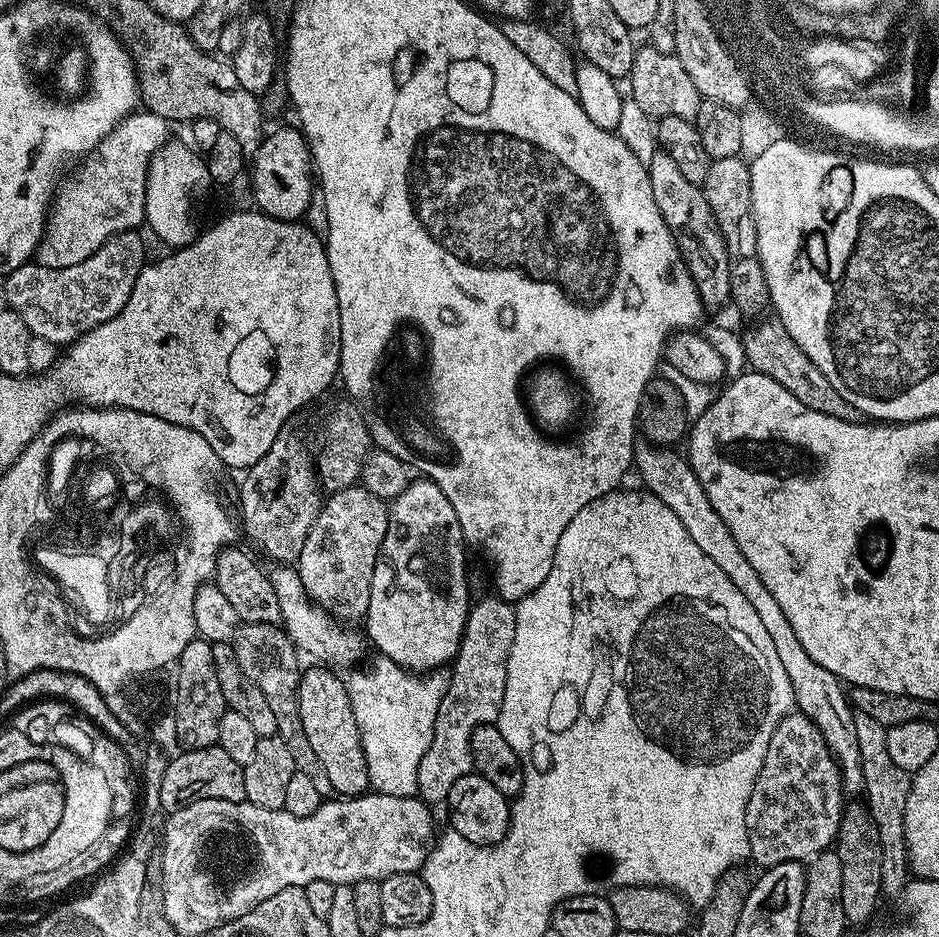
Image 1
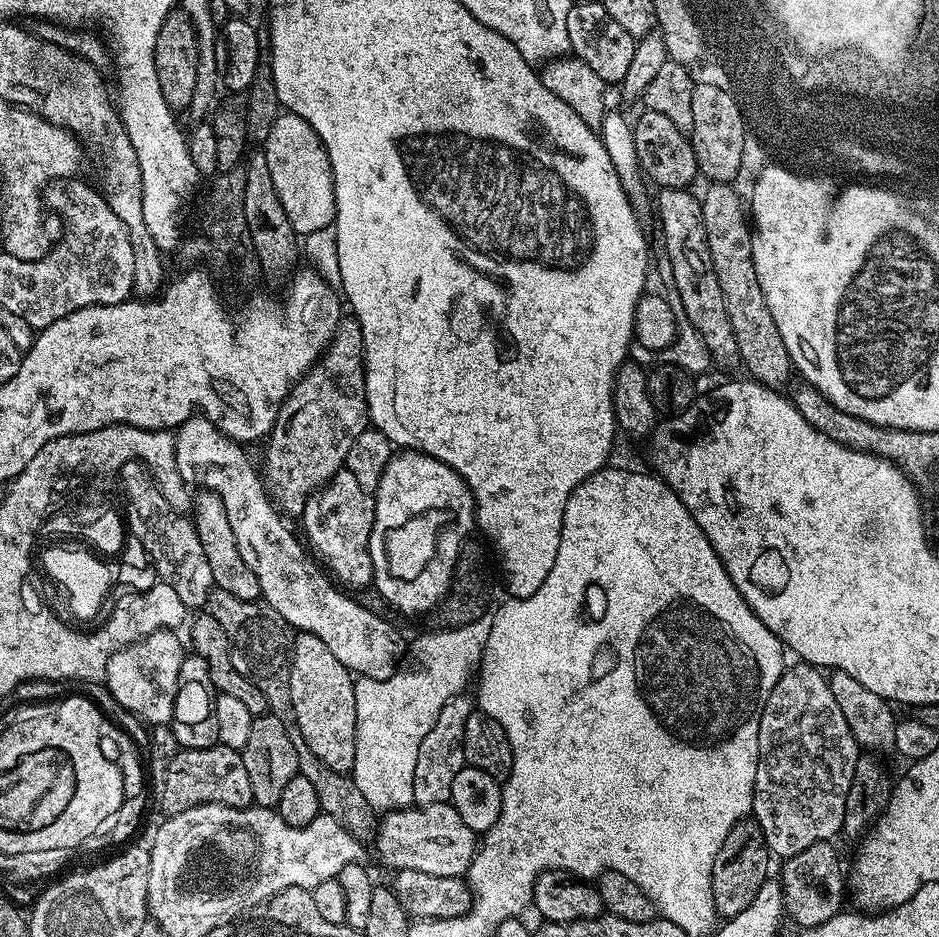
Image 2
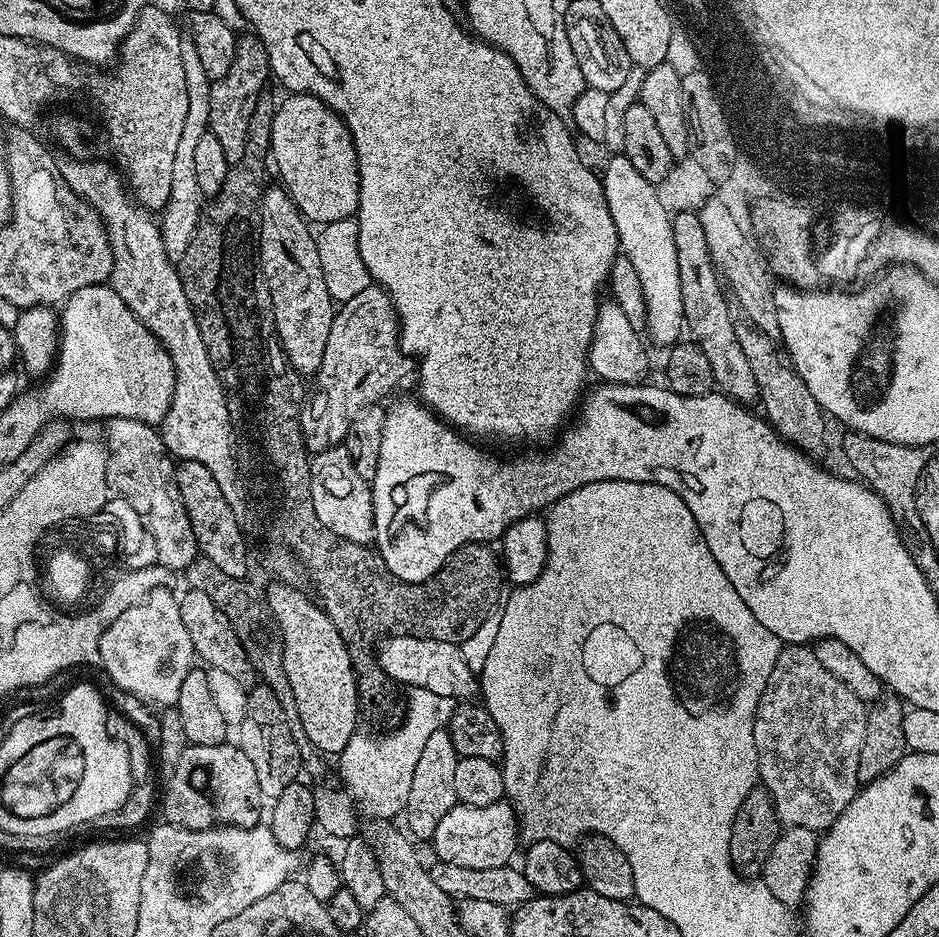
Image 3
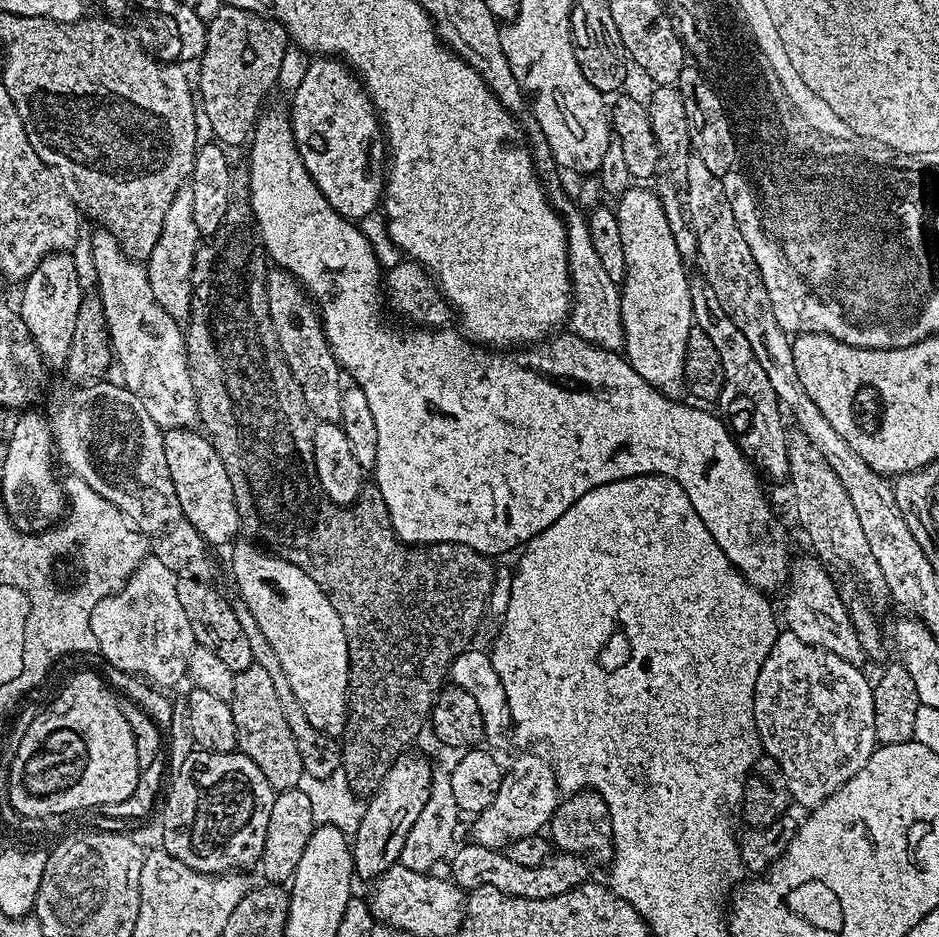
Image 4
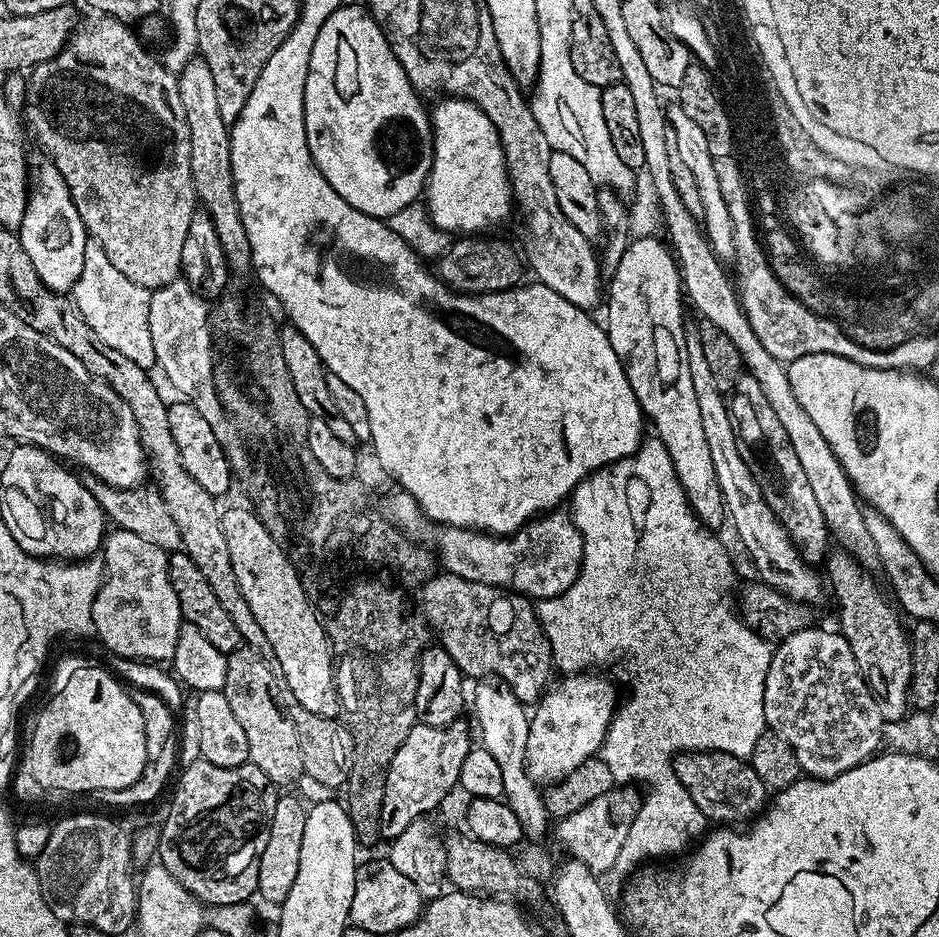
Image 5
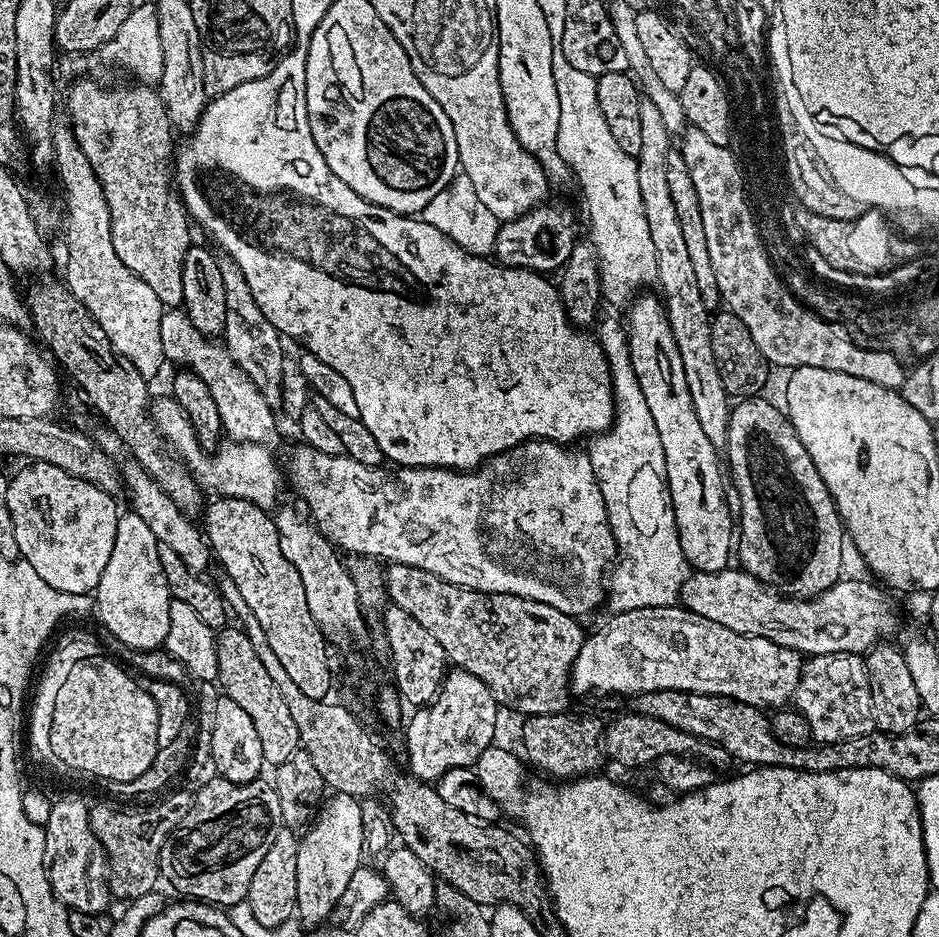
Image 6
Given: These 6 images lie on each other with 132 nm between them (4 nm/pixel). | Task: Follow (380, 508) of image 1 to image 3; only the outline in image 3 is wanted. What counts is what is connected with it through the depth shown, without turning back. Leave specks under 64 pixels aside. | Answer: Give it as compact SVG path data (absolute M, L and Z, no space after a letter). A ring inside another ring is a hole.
M343 446L327 448L315 453L311 457L310 467L310 498L314 502L314 514L318 514L318 522L326 526L334 534L346 538L350 542L371 545L375 539L374 510L372 509L372 486L369 481L363 480L354 470L354 462L350 458L348 449Z

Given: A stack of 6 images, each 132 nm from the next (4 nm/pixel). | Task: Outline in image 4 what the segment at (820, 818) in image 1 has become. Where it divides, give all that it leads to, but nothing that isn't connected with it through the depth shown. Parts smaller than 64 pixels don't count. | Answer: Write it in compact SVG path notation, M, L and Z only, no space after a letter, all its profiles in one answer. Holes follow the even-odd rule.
M790 631L779 633L766 658L762 670L758 670L758 682L754 686L754 722L760 735L761 749L782 766L786 774L788 795L804 807L817 808L830 798L842 785L854 778L862 766L872 757L878 745L874 734L874 698L871 679L860 673L855 664L838 658L821 648L802 642Z

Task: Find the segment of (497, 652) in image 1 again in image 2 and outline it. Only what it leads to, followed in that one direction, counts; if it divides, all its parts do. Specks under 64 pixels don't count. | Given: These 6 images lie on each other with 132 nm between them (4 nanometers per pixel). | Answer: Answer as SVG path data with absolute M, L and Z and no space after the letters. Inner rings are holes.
M468 694L456 696L442 708L426 738L422 738L422 746L418 748L418 758L414 766L414 794L417 805L446 804L451 801L454 778L465 767L464 731L466 718L470 718L473 710L473 697L471 700Z

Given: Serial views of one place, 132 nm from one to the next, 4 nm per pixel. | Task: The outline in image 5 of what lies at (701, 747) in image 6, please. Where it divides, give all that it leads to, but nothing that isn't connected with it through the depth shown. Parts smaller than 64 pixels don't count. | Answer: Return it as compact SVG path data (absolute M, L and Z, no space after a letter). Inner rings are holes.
M682 752L673 759L672 769L678 782L694 798L705 821L712 823L713 820L716 826L740 826L743 820L751 821L765 809L770 796L762 778L754 774L751 763L742 756L725 752Z

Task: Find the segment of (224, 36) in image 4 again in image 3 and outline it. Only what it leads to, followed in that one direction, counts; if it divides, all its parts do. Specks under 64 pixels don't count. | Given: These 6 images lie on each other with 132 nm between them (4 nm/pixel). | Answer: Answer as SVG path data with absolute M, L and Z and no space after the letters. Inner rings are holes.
M254 34L241 35L236 42L234 62L221 80L213 83L210 90L210 116L208 131L218 138L222 151L226 153L228 165L238 162L246 150L246 130L250 130L250 114L260 96L265 95L264 83L270 80L266 46Z

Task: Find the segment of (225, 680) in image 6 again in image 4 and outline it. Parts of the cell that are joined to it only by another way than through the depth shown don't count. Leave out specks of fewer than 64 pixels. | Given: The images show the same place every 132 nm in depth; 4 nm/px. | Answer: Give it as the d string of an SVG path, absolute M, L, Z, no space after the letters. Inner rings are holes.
M255 662L246 670L236 673L234 694L230 701L234 714L234 730L238 730L237 749L262 770L266 782L277 792L297 787L304 775L302 758L298 746L294 743L294 734L290 734L290 722L282 714L282 702L278 699L278 690L274 690L274 681L270 673L262 670Z

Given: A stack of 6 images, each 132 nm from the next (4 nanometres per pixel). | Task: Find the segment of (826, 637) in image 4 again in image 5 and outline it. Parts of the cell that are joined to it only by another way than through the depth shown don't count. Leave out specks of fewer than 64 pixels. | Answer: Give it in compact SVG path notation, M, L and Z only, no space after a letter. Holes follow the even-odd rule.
M685 327L684 337L686 358L690 362L690 378L694 382L694 394L698 398L698 411L702 418L702 431L706 434L706 446L710 446L710 458L714 461L714 474L718 478L718 490L722 490L724 511L730 521L730 528L732 524L741 546L748 551L748 556L760 575L757 577L763 583L769 584L774 591L782 592L789 598L799 598L804 602L818 599L826 592L821 573L819 576L817 569L800 555L796 543L790 538L774 510L770 510L766 498L762 498L762 490L758 482L754 482L750 466L746 466L742 454L738 451L738 438L734 438L734 426L730 426L725 393L718 390L718 382L714 382L710 366L706 363L706 354L702 354L699 327Z

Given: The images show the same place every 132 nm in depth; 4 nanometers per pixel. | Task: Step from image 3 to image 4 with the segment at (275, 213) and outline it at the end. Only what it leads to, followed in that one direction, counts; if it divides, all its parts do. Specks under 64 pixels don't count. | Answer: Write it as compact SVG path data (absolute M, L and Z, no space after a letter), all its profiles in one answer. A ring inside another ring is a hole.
M273 267L267 274L267 305L270 306L271 321L278 334L280 353L286 366L290 366L290 374L294 374L294 382L302 386L302 398L306 398L310 414L325 424L337 423L342 414L345 385L340 384L342 369L328 345L315 301L288 271Z

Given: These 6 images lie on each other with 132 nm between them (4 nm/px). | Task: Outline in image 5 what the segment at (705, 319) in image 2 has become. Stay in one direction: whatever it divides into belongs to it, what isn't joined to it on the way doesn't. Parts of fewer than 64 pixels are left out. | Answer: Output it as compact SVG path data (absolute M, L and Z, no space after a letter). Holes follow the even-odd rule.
M741 375L727 397L727 402L730 426L734 426L734 438L738 438L738 451L746 466L750 466L750 474L754 474L754 482L758 482L762 490L762 498L766 498L770 510L774 510L774 514L799 548L800 555L809 564L819 565L819 560L821 563L830 551L826 518L822 516L818 497L814 495L802 470L802 462L798 462L794 446L790 446L790 438L786 438L786 430L782 430L774 409L770 402L766 402L766 394L762 394L762 386L751 375Z

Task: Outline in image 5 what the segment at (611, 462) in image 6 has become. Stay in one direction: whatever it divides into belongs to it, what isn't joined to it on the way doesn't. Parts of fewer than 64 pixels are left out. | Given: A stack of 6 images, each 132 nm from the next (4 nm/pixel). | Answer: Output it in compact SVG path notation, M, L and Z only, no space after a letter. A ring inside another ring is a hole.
M659 438L645 439L633 456L627 456L608 465L607 468L599 468L597 472L591 472L572 493L571 504L571 518L584 539L584 561L580 563L578 578L561 596L540 600L535 605L536 617L544 627L546 638L552 647L553 665L559 671L561 668L561 673L584 674L589 670L604 670L600 668L615 662L616 652L624 652L624 660L628 663L628 676L632 679L632 685L628 688L628 697L625 700L623 697L622 703L617 707L616 715L612 717L612 725L608 728L608 733L604 735L604 744L598 753L599 759L604 760L606 766L610 766L610 774L617 785L641 786L640 784L653 783L649 786L648 793L646 791L643 793L640 809L629 828L629 833L626 834L626 842L622 842L622 850L612 867L612 872L615 875L624 876L627 872L635 873L641 867L639 864L647 856L672 856L675 852L682 851L684 847L687 849L693 841L705 835L704 816L698 810L698 806L692 795L686 790L686 786L682 786L682 782L678 782L676 771L672 769L672 761L682 752L725 752L745 758L751 757L758 738L766 731L764 723L766 670L770 670L774 648L755 628L744 623L738 615L737 609L733 607L734 596L731 596L728 591L731 590L732 583L736 580L736 568L732 565L732 560L728 557L723 542L716 537L719 535L714 534L713 529L704 527L697 518L695 510L690 506L690 502L678 482L674 462Z

